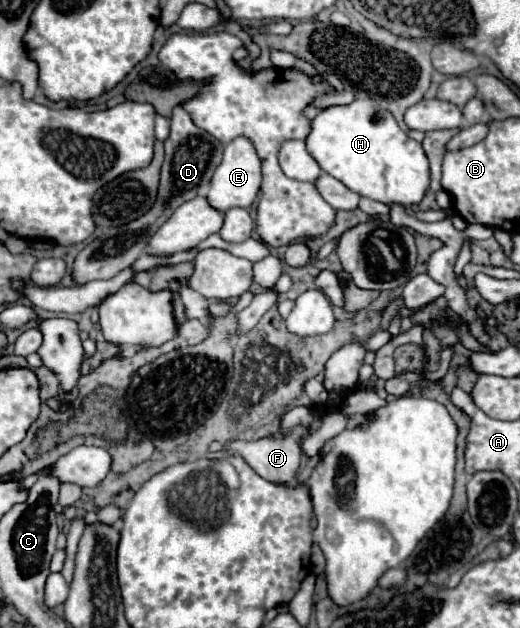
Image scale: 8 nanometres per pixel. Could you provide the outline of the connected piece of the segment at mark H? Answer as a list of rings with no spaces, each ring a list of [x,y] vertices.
[[[354,98],[352,104],[324,108],[310,122],[306,150],[326,174],[356,194],[384,204],[418,204],[430,184],[430,168],[422,144],[408,138],[394,116],[378,108],[370,98]]]

